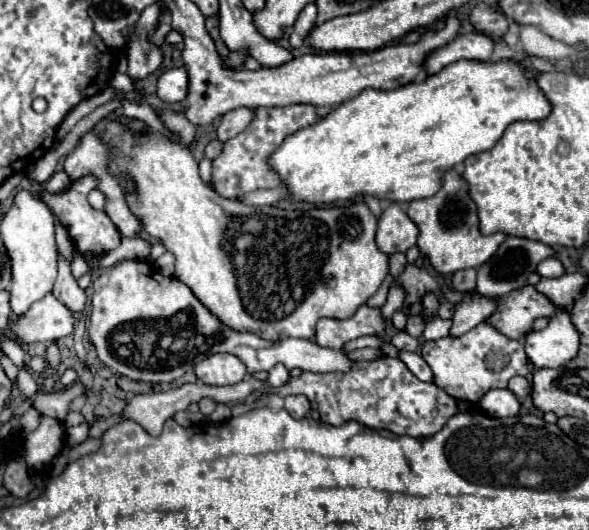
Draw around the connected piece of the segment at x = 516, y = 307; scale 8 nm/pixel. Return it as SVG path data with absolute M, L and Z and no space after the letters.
M523 285L507 295L493 297L493 301L497 309L485 323L509 339L525 337L537 317L553 317L557 311L557 307L545 295L537 293L533 285Z

